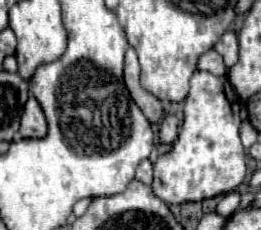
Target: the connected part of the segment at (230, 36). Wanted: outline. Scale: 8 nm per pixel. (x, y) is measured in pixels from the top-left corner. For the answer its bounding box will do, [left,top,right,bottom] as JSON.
[215,32,239,68]

